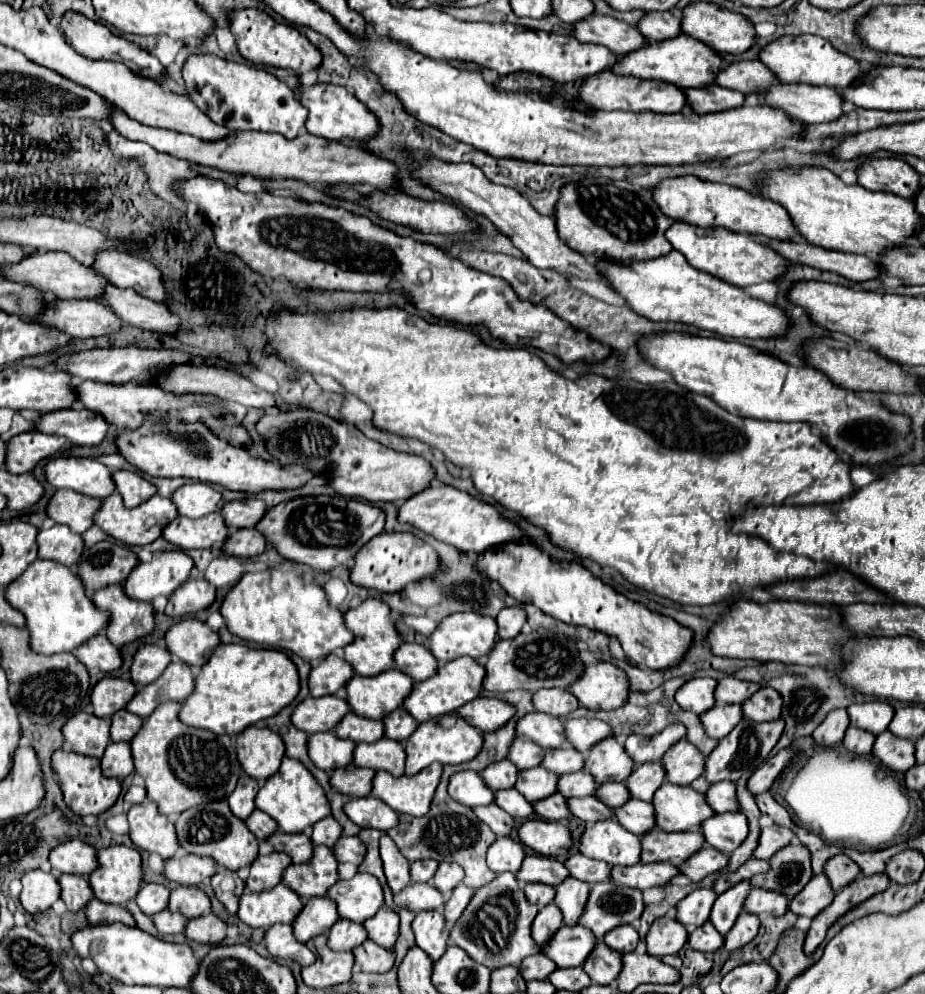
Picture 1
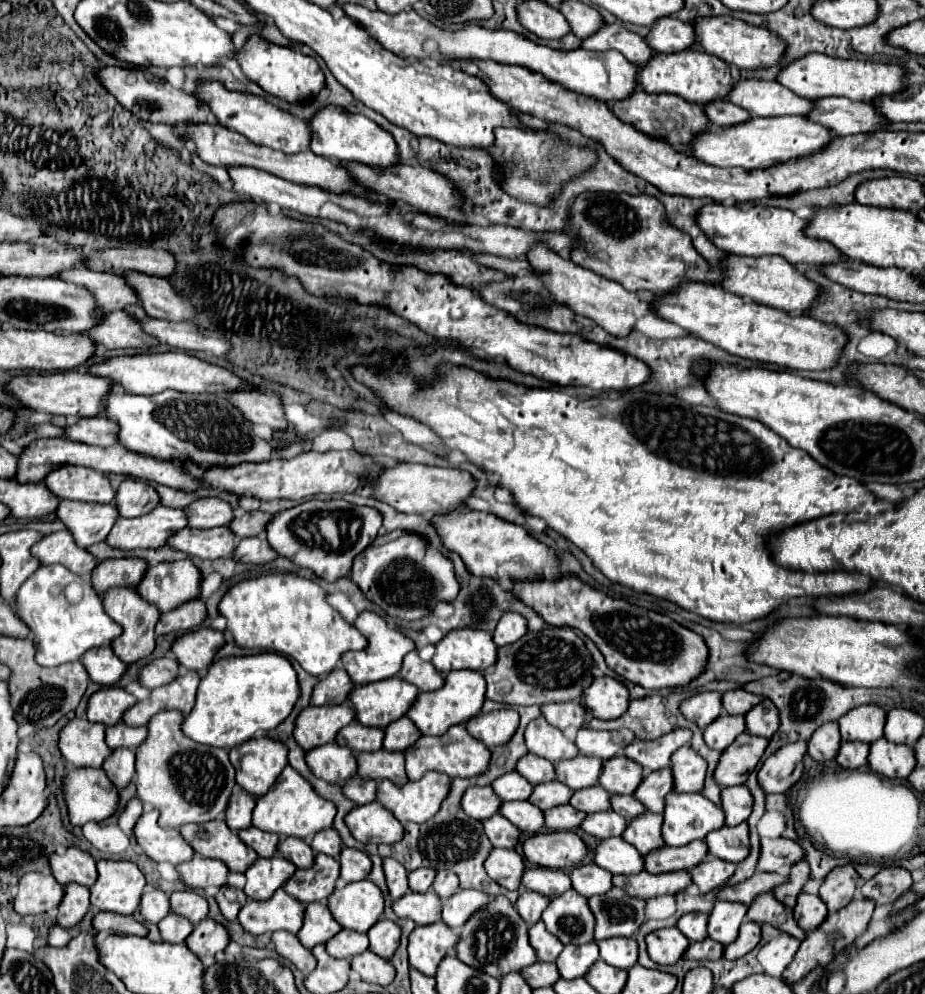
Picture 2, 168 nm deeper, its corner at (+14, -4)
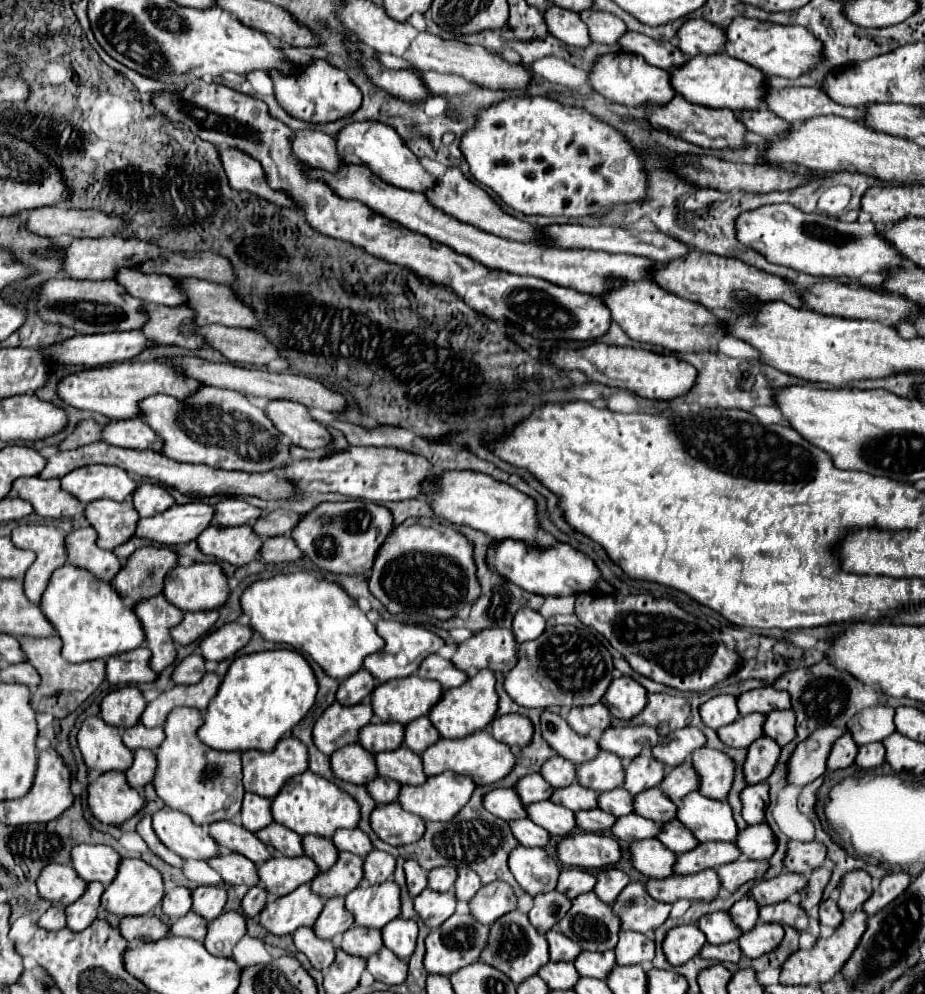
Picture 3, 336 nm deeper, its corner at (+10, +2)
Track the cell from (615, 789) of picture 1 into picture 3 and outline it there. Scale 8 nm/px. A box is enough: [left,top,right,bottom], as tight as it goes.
[634,787,676,823]

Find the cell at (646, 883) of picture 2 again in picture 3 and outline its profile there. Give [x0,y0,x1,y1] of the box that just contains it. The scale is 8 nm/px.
[646,869,718,903]

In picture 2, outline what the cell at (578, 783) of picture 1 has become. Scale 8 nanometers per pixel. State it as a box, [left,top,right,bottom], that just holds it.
[570,785,610,813]

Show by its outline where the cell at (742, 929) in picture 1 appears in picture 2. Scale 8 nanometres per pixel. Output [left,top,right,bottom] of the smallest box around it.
[724,921,762,959]

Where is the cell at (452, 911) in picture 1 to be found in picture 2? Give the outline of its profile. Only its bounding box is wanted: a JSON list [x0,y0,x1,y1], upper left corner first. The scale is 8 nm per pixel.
[442,891,490,929]

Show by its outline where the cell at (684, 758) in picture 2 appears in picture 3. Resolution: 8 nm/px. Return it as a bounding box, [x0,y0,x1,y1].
[690,747,734,799]

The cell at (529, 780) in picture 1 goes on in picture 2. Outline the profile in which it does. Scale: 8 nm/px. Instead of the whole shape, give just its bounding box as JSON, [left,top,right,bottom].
[530,781,574,811]

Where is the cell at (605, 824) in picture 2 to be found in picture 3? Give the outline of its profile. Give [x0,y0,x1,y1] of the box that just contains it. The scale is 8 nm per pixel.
[610,813,660,841]

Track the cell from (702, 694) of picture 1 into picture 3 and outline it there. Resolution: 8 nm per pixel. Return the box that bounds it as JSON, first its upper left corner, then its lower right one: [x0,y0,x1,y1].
[700,695,740,729]

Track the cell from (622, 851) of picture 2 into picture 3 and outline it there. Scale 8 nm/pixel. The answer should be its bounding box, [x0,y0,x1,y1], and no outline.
[628,839,674,877]

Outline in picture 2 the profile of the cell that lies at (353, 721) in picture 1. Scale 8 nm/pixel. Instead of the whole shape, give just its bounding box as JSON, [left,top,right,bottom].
[336,721,384,753]

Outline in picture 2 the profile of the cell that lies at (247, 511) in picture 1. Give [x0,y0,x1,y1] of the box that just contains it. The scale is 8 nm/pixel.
[230,511,272,539]

